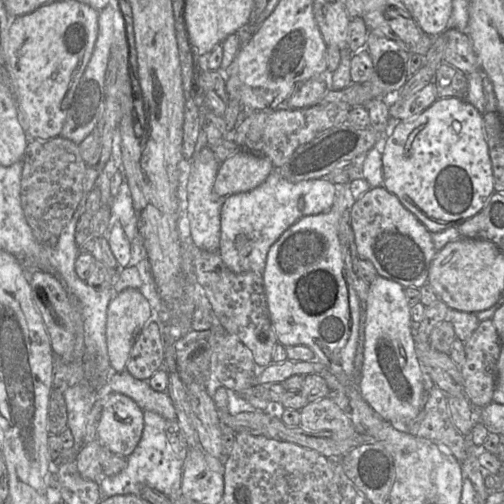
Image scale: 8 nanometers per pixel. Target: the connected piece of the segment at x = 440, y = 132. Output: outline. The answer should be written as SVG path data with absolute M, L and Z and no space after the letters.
M446 97L438 98L426 110L416 117L401 121L387 136L385 149L382 153L383 187L390 193L396 195L402 205L413 213L422 222L430 233L440 232L449 227L457 227L465 220L479 213L487 204L494 193L494 179L488 145L483 129L482 114L470 104L466 98Z

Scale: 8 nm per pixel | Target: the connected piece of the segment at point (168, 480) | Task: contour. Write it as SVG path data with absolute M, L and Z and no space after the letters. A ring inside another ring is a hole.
M152 411L143 412L144 427L134 451L126 458L126 467L117 475L99 480L101 499L114 495L139 495L143 487L151 487L166 496L180 493L183 462L172 450L165 434L166 420Z

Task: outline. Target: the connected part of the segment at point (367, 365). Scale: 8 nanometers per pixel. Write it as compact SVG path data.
M377 276L369 284L368 297L365 302L366 327L364 341L364 359L358 386L362 397L386 421L402 432L407 432L407 423L415 419L421 411L425 397L423 370L416 356L410 305L401 284Z

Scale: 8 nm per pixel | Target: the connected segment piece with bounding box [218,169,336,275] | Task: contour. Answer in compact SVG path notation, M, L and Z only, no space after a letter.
M274 169L267 179L251 191L223 199L220 216L218 252L224 264L234 273L263 274L270 247L299 219L328 211L335 198L336 187L329 179L289 182Z

